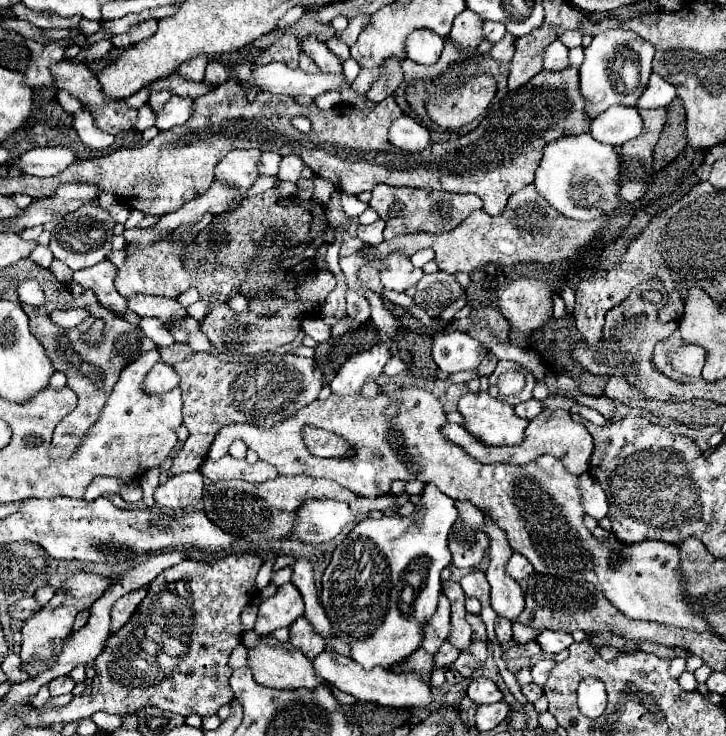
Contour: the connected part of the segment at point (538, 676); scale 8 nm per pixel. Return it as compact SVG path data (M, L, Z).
M546 657L546 659L538 661L536 665L532 665L532 679L534 679L536 685L544 687L544 683L546 683L546 679L548 679L548 673L550 673L552 665L554 665L554 659L552 659L552 657Z

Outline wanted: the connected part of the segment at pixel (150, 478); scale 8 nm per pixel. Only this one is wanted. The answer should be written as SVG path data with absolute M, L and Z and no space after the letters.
M150 469L148 473L144 473L144 475L140 477L140 487L142 487L142 491L144 491L142 501L144 501L146 507L152 507L152 505L154 505L152 495L154 495L154 489L158 487L158 475L160 475L158 469Z

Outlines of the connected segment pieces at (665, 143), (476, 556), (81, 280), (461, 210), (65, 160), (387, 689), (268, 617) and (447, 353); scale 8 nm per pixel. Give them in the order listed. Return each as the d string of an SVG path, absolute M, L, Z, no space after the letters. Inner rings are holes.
M674 99L674 103L668 105L668 117L662 129L662 135L654 147L654 165L652 171L660 171L662 167L666 167L670 161L674 161L686 145L684 139L684 111L682 111L682 103L678 99Z
M456 501L456 509L460 515L448 537L452 565L476 569L490 549L490 537L482 529L484 513L470 501Z
M104 259L94 267L88 267L86 271L76 271L72 281L82 285L84 289L92 289L106 309L114 311L116 315L122 315L126 311L126 299L116 291L114 275L116 267Z
M376 185L372 189L372 199L368 203L384 221L384 239L392 239L398 233L444 233L458 227L472 211L482 209L482 201L476 195L458 195L448 191L434 191L434 189L410 189L410 187L390 187L390 185Z
M38 147L30 149L14 161L26 175L34 177L52 177L62 173L66 167L78 161L78 155L68 147Z
M328 651L318 655L318 659L314 659L312 665L316 667L318 675L322 675L322 679L332 683L340 691L354 695L358 701L380 703L384 707L396 707L396 709L426 709L432 703L430 685L426 681L422 681L422 677L414 671L412 673L398 673L398 675L392 671L384 671L382 667L374 667L370 671L364 671L354 659L348 659L342 655L334 655L334 659L332 659L332 653L328 653Z
M286 583L276 595L262 601L254 631L258 635L268 635L280 627L290 627L302 615L302 595L298 595L298 589L292 583Z
M434 333L432 357L444 373L474 371L486 353L486 347L468 333Z

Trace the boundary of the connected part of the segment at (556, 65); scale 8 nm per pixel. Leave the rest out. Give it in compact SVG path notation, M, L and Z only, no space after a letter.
M560 41L550 43L544 49L542 57L544 57L544 69L546 71L562 71L562 69L570 67L570 63L568 63L568 49Z

